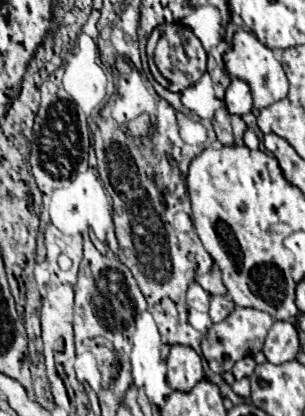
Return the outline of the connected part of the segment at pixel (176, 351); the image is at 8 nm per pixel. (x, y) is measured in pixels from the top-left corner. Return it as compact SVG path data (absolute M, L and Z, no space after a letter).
M172 346L168 356L168 384L172 390L188 392L204 378L202 358L190 346Z

